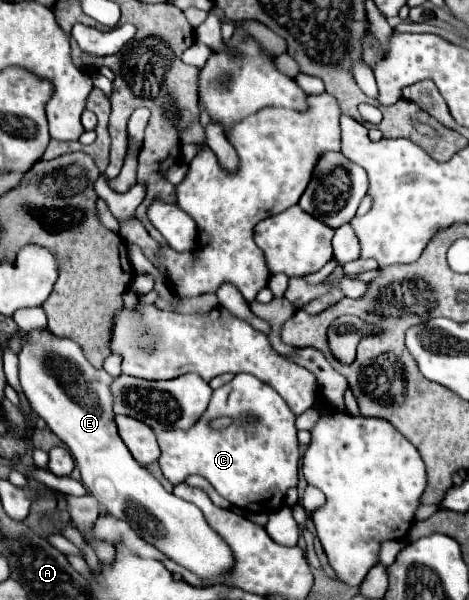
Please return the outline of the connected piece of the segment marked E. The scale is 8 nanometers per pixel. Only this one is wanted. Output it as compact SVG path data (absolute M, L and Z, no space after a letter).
M29 332L25 346L19 352L19 380L35 414L41 416L51 428L51 432L55 432L67 444L81 470L83 484L87 484L87 490L97 498L97 502L101 502L107 508L111 516L127 522L139 534L139 538L153 544L161 554L193 572L205 584L217 584L221 576L233 570L235 558L233 552L229 550L229 544L225 544L223 538L205 522L201 510L191 502L185 502L175 494L167 492L149 474L147 468L139 466L133 460L133 456L121 442L113 422L113 410L111 410L113 396L109 392L109 384L113 378L103 368L101 370L93 368L75 342L57 338L51 332Z

